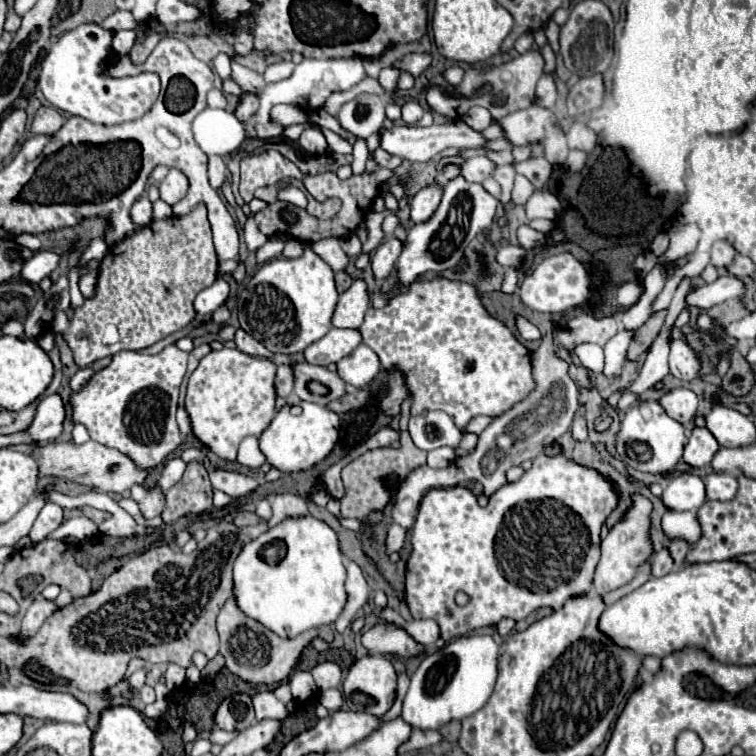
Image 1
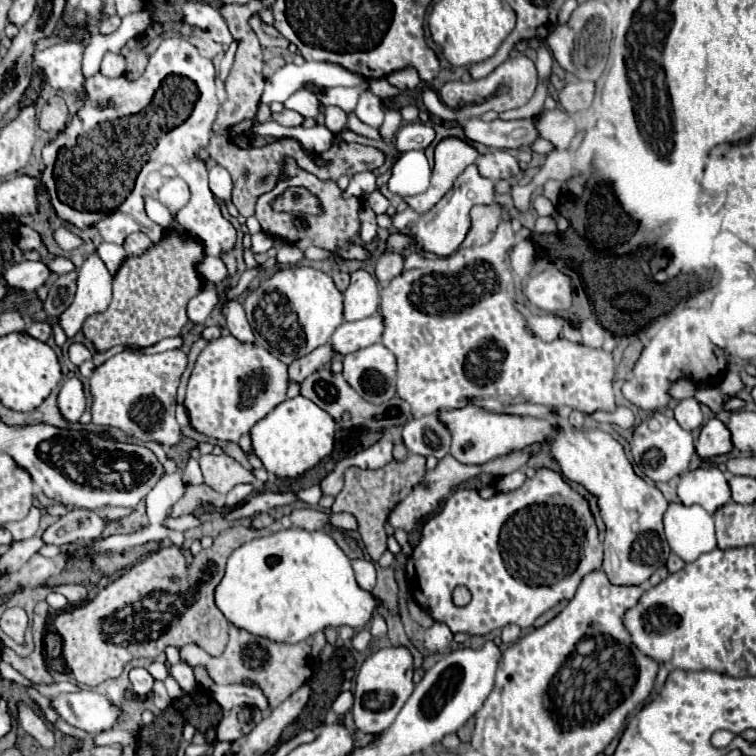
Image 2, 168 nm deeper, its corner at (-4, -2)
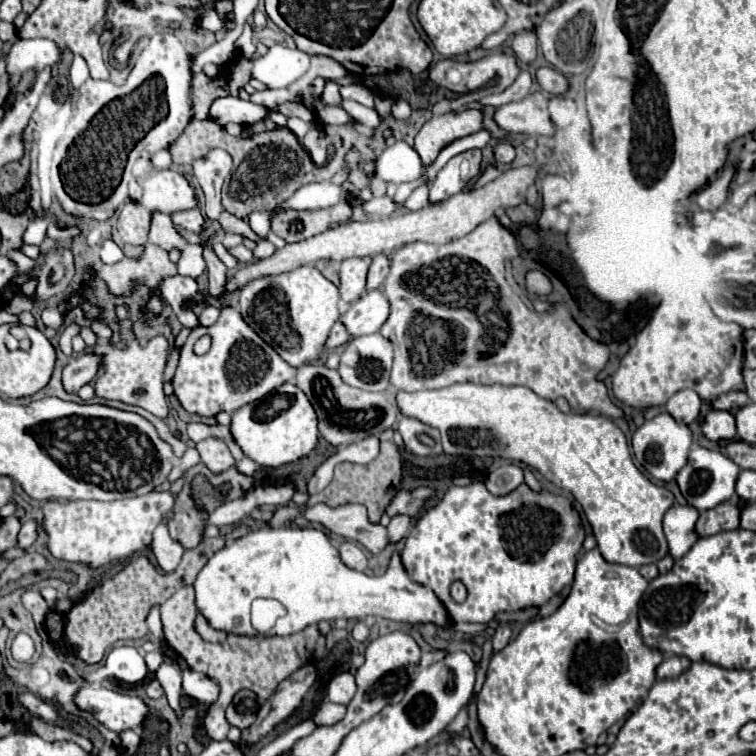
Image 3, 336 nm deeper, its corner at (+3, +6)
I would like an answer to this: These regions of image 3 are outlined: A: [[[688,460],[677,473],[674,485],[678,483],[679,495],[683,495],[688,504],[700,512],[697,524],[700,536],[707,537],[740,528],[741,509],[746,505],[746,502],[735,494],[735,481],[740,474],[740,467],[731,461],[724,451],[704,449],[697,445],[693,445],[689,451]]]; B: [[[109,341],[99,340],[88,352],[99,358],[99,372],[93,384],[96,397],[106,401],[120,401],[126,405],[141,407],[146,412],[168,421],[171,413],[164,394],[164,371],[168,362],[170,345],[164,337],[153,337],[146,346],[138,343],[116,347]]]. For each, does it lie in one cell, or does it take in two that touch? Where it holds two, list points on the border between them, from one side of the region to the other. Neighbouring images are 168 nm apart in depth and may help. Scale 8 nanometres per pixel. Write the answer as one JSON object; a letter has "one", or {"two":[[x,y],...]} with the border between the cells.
{"A":{"two":[[735,497],[724,500],[700,512]]},"B":"one"}

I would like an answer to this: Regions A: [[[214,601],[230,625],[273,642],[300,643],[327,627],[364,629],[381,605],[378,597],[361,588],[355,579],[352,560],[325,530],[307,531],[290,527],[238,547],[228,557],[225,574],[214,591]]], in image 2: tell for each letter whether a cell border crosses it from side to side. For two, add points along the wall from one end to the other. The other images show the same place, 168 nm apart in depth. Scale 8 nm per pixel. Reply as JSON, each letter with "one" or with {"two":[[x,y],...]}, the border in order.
{"A":"one"}

